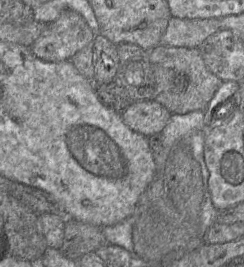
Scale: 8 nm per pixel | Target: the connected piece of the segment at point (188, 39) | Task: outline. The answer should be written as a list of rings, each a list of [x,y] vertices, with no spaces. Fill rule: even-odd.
[[[171,16],[160,45],[197,48],[207,37],[220,30],[220,19],[182,19]]]

